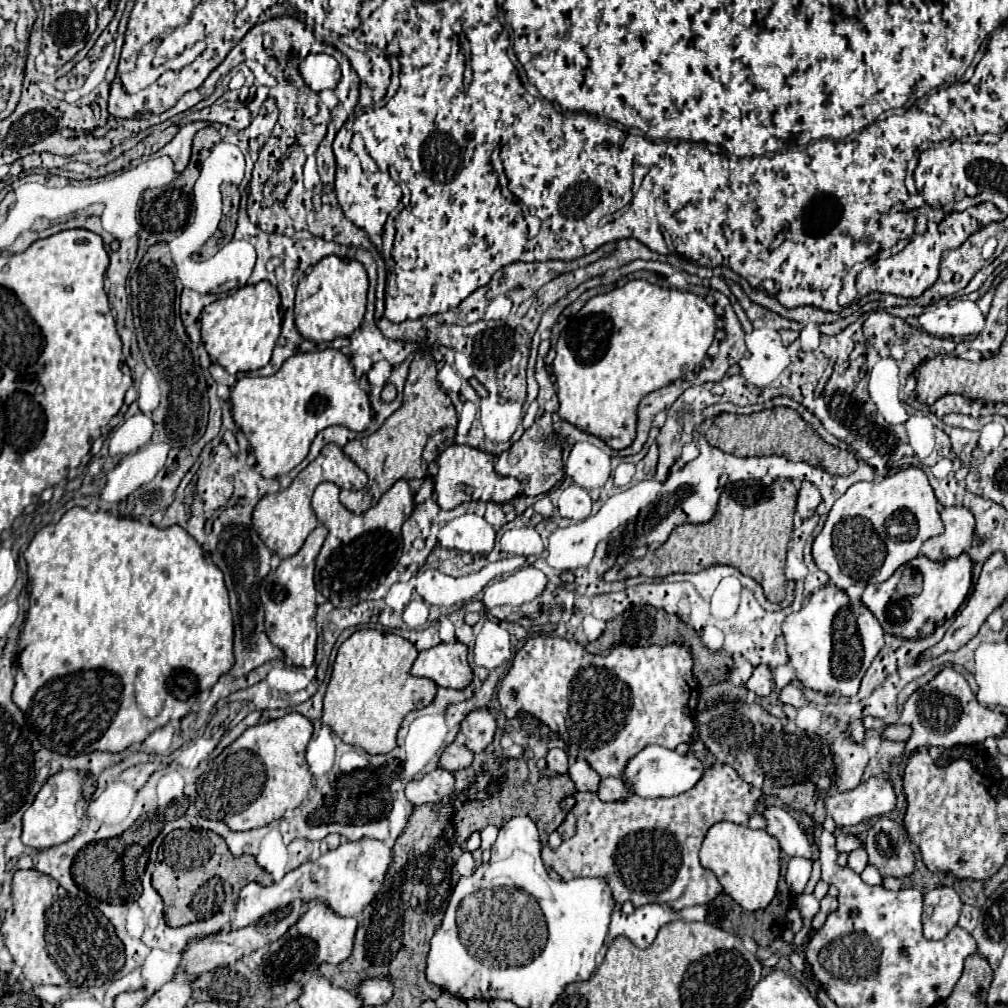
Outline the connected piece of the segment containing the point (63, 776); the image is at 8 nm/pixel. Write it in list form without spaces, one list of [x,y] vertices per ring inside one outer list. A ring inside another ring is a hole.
[[[63,770],[51,776],[35,796],[35,802],[31,804],[31,808],[23,814],[23,836],[21,836],[23,844],[37,850],[47,850],[51,846],[59,846],[71,840],[81,830],[83,818],[85,818],[81,812],[77,812],[77,804],[81,802],[85,808],[91,802],[93,792],[95,792],[95,782],[81,780],[77,770]],[[49,798],[53,798],[51,804],[49,804]]]

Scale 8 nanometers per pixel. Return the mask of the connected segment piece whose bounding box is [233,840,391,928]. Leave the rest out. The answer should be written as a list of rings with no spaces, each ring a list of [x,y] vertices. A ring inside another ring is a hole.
[[[357,840],[343,842],[335,850],[321,854],[317,860],[307,860],[299,868],[291,870],[281,882],[271,886],[261,886],[249,882],[239,896],[237,918],[233,928],[243,928],[257,922],[261,916],[285,908],[293,900],[303,900],[305,904],[323,902],[339,916],[359,916],[361,910],[375,898],[381,882],[391,864],[391,848],[379,840]]]

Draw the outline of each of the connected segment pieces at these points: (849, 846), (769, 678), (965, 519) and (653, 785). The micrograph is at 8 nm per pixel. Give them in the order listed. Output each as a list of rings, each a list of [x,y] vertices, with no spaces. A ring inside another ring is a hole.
[[[837,832],[837,850],[839,852],[851,852],[855,848],[861,848],[863,842],[859,836],[855,834],[845,834],[845,832]]]
[[[757,666],[751,678],[745,682],[745,688],[755,692],[757,696],[769,696],[773,686],[773,672],[767,666]]]
[[[949,506],[941,510],[941,520],[945,524],[945,532],[929,538],[921,546],[921,554],[929,560],[949,560],[969,552],[975,534],[973,514],[963,506]]]
[[[649,746],[649,748],[643,748],[637,756],[633,756],[633,760],[629,760],[621,778],[627,784],[629,794],[637,794],[641,798],[661,798],[661,796],[677,796],[681,792],[691,790],[701,778],[703,770],[705,766],[693,754],[681,756],[675,750],[667,750],[661,746]]]

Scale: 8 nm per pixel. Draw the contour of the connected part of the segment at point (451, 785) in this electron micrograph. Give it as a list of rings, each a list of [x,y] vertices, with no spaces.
[[[437,768],[429,774],[425,774],[421,780],[411,780],[407,784],[405,796],[411,804],[423,806],[423,804],[437,804],[445,798],[449,798],[455,792],[455,778],[451,772]]]

